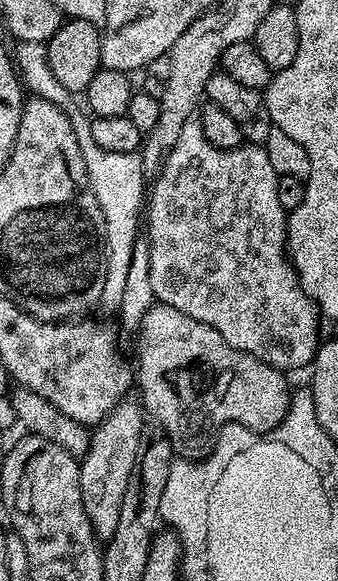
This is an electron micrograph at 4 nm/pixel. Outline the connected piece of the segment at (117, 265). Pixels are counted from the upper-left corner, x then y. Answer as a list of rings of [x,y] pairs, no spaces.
[[[75,110],[69,112],[69,121],[71,126],[75,130],[75,138],[79,142],[79,150],[83,150],[83,162],[87,166],[87,178],[89,179],[89,185],[91,190],[95,194],[95,198],[99,202],[99,210],[103,210],[103,218],[105,219],[105,257],[107,258],[107,274],[105,275],[105,281],[103,282],[103,294],[101,295],[102,301],[119,302],[123,298],[123,290],[127,287],[127,270],[131,267],[131,250],[135,250],[135,242],[139,239],[139,232],[137,230],[142,229],[143,226],[143,209],[147,204],[147,173],[145,170],[145,164],[141,160],[140,151],[132,152],[131,154],[114,154],[112,150],[103,150],[98,144],[95,143],[95,138],[91,138],[91,126],[89,125],[90,117],[86,115],[84,111],[75,112]]]

